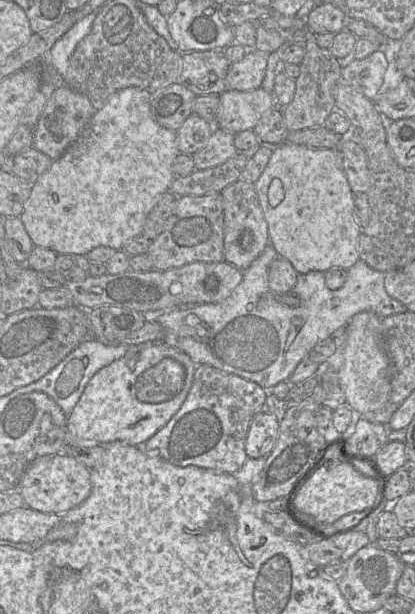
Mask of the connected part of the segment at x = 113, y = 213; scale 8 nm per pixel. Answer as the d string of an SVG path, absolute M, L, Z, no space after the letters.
M127 87L115 92L100 110L97 110L77 139L57 159L54 159L51 167L45 171L34 183L31 184L31 192L24 203L24 208L19 216L24 227L35 246L52 249L57 254L87 255L92 249L105 246L114 250L120 250L129 240L141 236L146 218L158 199L168 192L175 175L173 163L180 151L177 146L176 131L159 125L150 112L151 93L148 89Z

